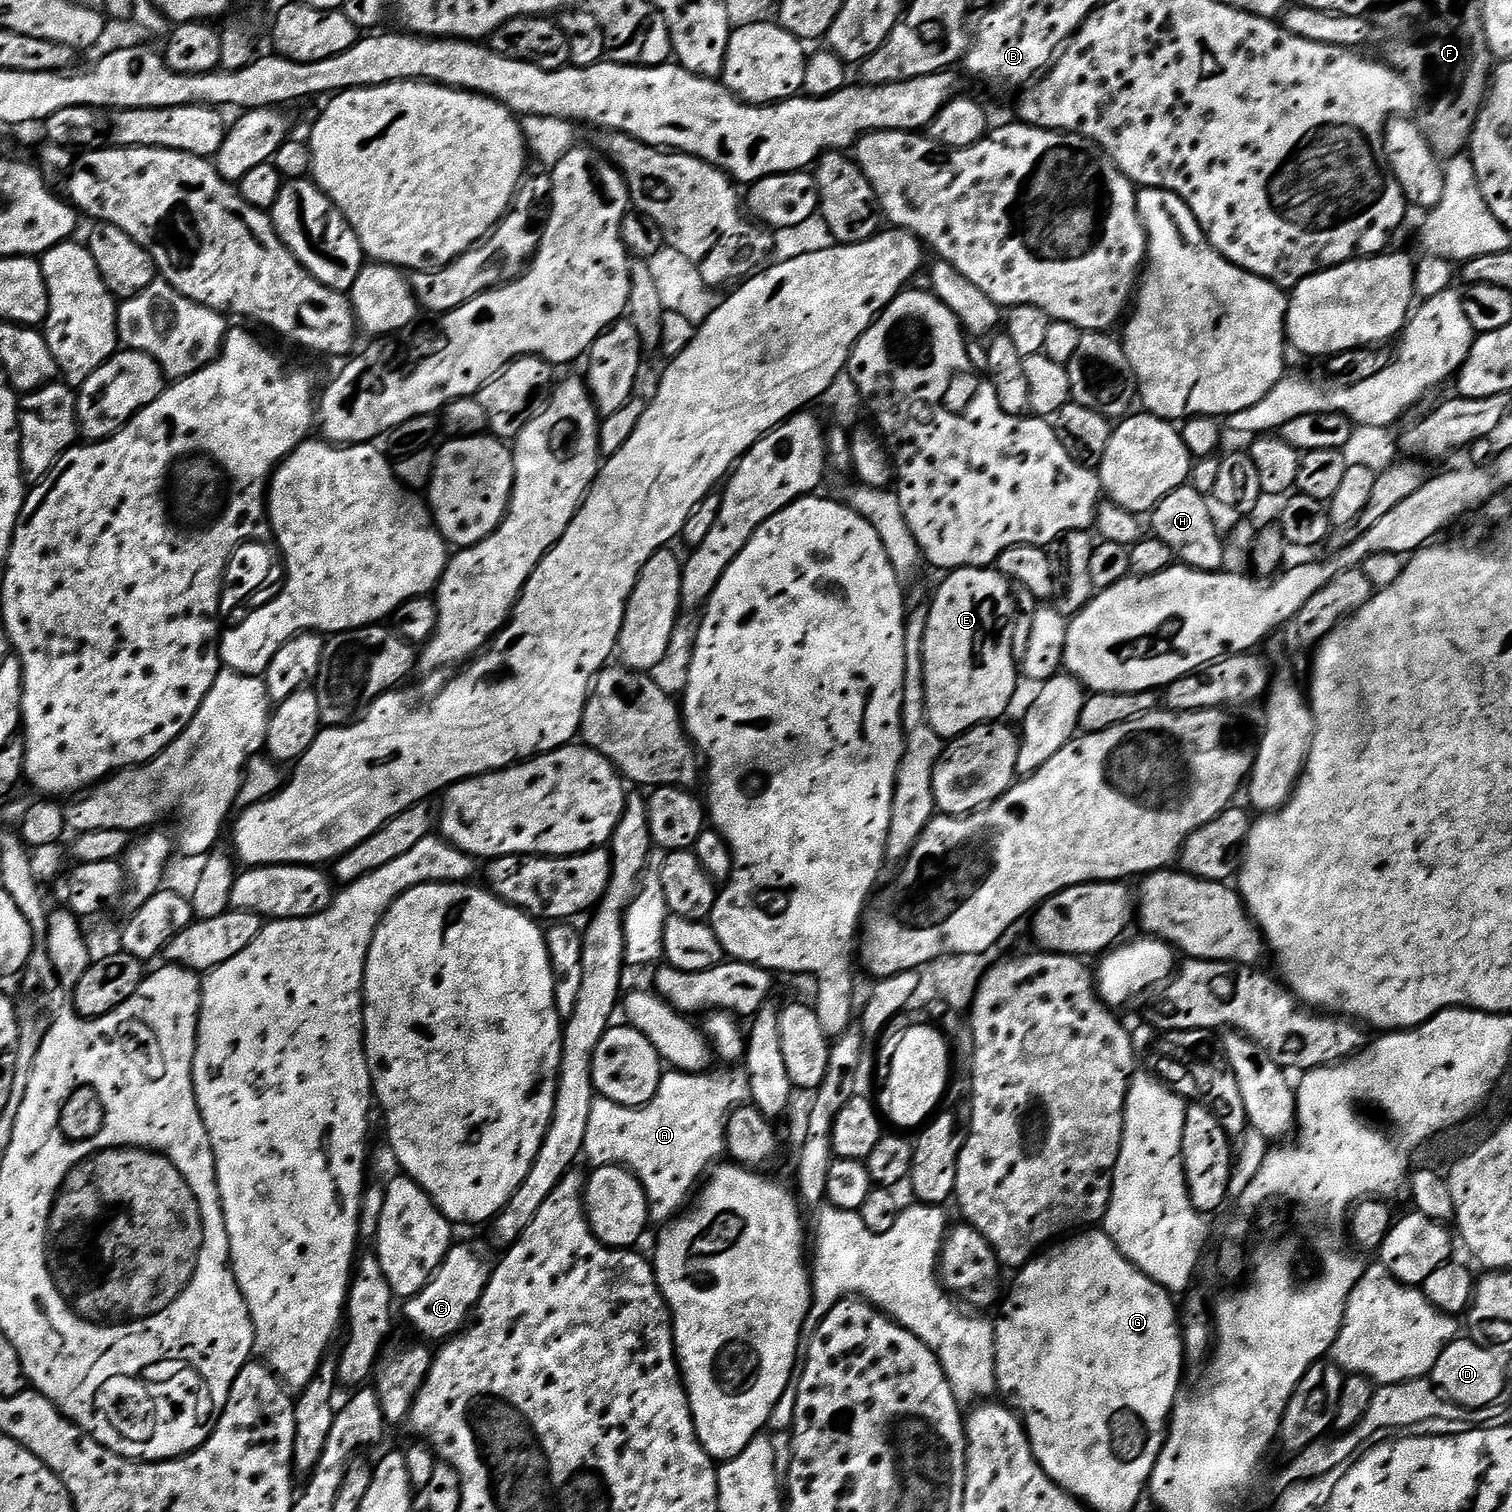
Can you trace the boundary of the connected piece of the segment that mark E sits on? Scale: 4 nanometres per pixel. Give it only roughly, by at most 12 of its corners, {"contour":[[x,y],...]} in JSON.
{"contour":[[949,571],[927,605],[925,710],[945,741],[1016,696],[1013,585]]}

